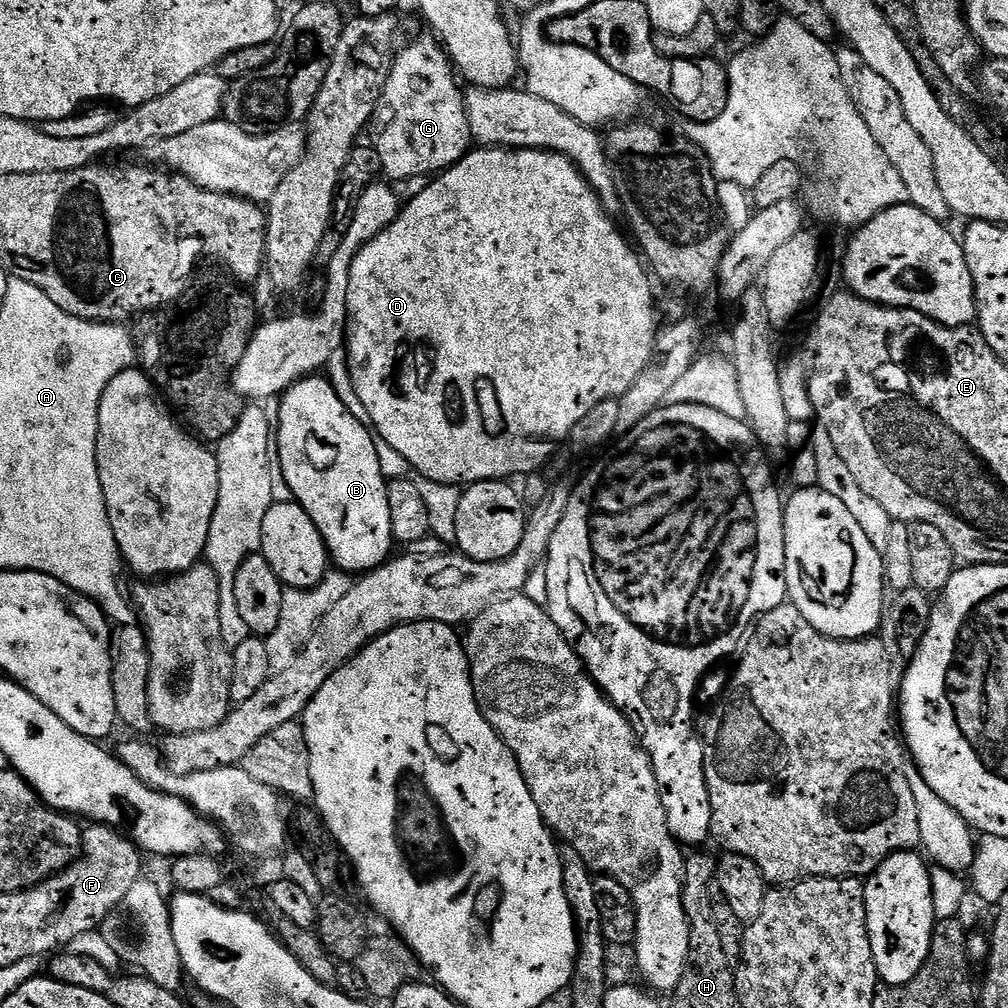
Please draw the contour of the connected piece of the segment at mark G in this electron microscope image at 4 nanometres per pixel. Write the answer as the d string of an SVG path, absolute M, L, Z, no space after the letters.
M427 35L420 36L409 44L407 41L397 51L396 60L386 78L386 86L372 115L370 144L376 149L383 175L392 182L408 180L411 176L431 177L439 174L467 156L473 143L470 122L466 118L464 92L456 85L458 73L439 39L435 35Z

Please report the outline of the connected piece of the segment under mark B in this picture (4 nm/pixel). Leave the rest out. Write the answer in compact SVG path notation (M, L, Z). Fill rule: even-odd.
M313 374L293 384L279 397L280 427L275 429L278 442L275 455L282 462L286 486L290 486L295 503L310 514L318 534L328 547L331 563L341 572L365 574L374 571L393 555L394 541L390 526L389 481L382 474L378 453L374 450L366 426L342 406L342 398L334 394L334 386L323 375Z

